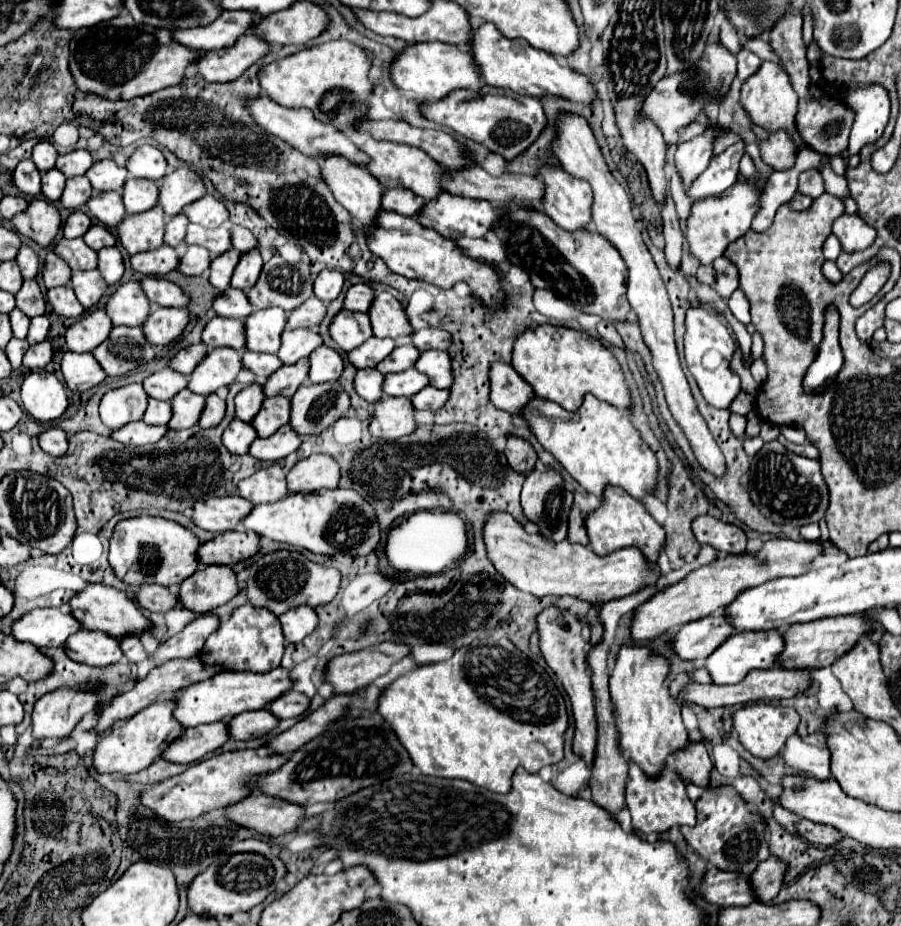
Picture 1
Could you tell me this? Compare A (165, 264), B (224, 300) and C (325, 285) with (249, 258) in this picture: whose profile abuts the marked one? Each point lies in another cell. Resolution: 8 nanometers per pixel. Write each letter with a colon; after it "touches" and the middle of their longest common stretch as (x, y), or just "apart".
A: apart
B: touches (237, 288)
C: apart

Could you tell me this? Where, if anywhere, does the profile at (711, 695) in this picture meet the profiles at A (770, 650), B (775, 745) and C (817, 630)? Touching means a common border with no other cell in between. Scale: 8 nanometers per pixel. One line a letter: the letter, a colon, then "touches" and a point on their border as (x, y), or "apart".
A: touches (743, 677)
B: touches (757, 701)
C: touches (792, 669)

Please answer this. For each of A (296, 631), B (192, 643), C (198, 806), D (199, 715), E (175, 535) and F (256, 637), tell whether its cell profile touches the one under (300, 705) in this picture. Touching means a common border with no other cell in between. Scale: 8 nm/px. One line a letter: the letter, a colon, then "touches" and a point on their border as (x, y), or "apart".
A: apart
B: apart
C: apart
D: touches (277, 696)
E: apart
F: apart

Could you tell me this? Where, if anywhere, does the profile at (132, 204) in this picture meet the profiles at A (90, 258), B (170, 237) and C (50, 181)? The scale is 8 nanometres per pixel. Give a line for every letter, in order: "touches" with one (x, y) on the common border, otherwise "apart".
A: apart
B: apart
C: apart

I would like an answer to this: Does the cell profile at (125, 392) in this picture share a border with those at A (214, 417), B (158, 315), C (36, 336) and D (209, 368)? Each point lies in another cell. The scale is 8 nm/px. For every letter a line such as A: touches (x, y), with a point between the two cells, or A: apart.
A: apart
B: apart
C: apart
D: apart

